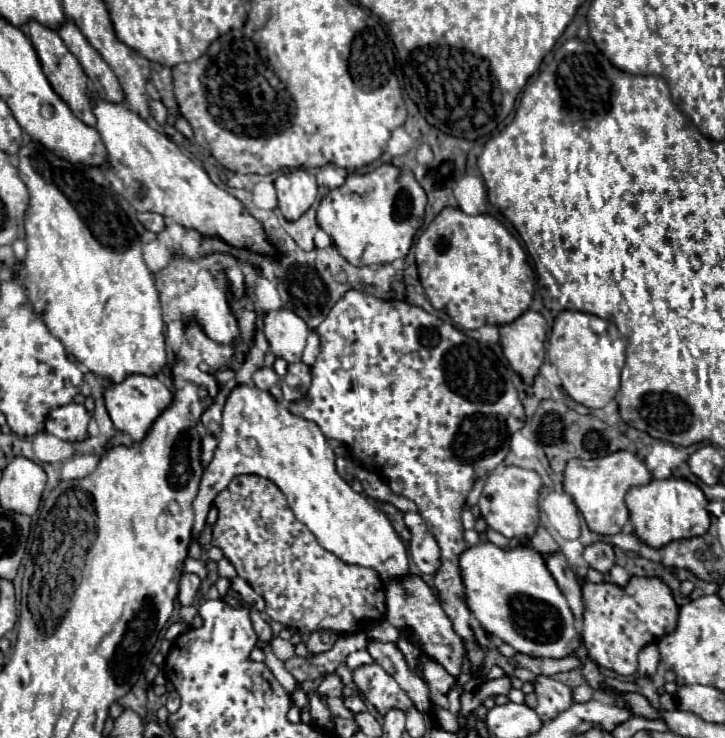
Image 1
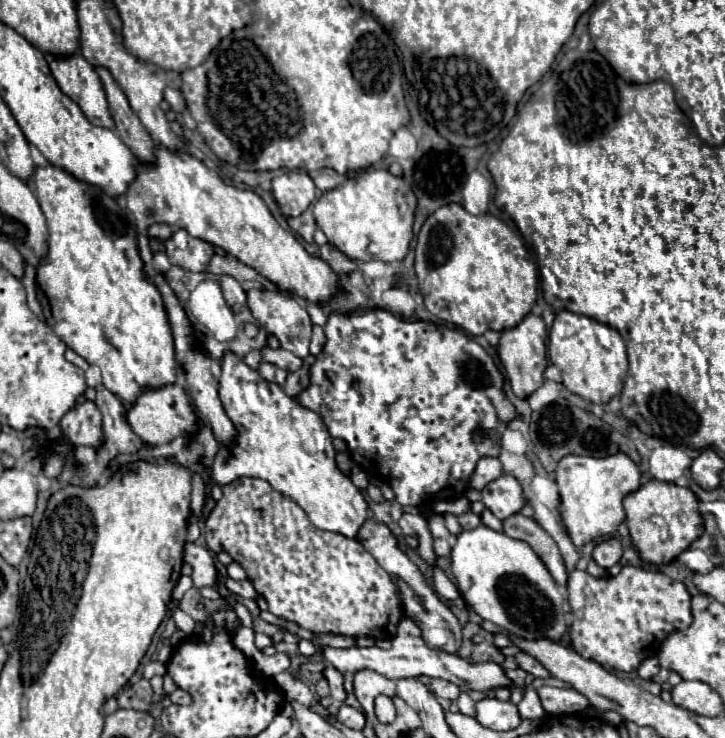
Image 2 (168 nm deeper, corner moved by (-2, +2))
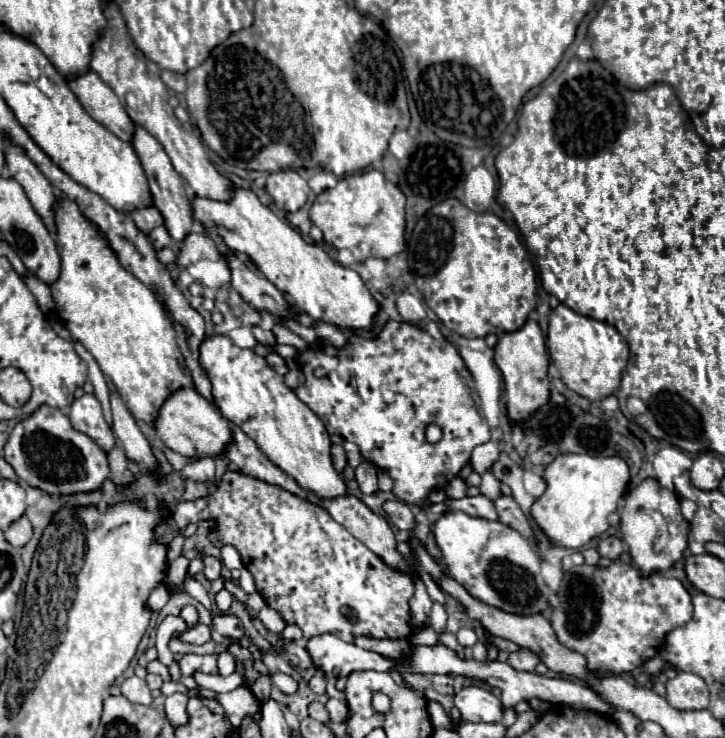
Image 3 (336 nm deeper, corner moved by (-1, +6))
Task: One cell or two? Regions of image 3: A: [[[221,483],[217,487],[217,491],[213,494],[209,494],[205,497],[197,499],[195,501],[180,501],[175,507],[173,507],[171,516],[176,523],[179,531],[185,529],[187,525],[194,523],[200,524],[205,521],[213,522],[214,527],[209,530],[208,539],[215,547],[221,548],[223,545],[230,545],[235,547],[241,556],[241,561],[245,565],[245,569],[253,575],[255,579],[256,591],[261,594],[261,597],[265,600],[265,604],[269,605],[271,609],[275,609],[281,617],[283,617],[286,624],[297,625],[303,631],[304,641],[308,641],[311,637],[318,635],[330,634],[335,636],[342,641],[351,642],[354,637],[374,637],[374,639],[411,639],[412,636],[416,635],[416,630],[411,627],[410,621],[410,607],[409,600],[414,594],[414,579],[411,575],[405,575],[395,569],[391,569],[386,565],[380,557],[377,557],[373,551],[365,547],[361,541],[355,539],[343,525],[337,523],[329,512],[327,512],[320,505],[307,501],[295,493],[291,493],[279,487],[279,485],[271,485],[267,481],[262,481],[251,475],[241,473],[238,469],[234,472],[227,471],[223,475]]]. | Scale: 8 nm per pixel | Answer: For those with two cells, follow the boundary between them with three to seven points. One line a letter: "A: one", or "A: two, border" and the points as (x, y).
A: one

